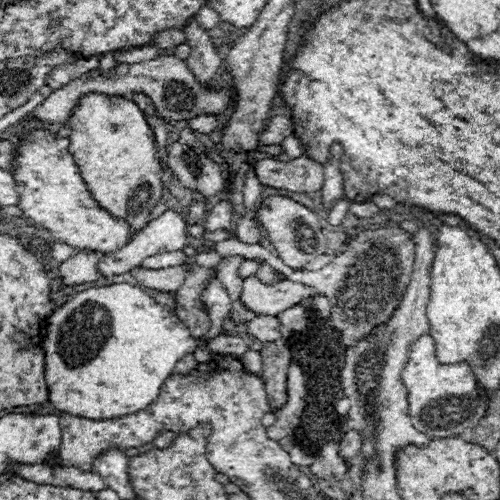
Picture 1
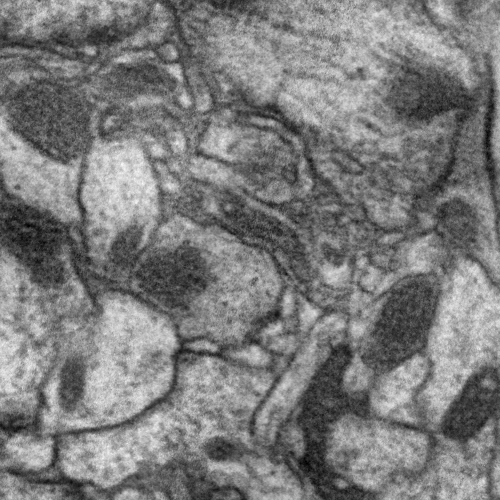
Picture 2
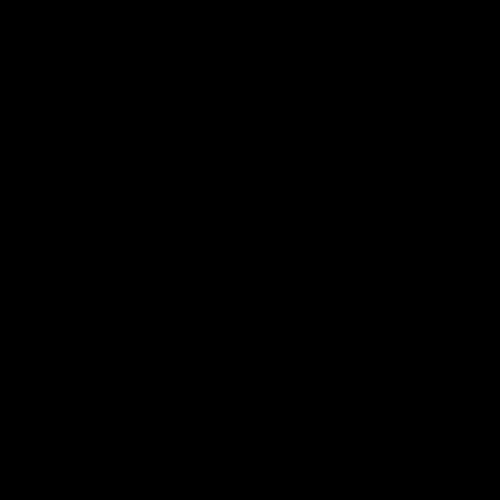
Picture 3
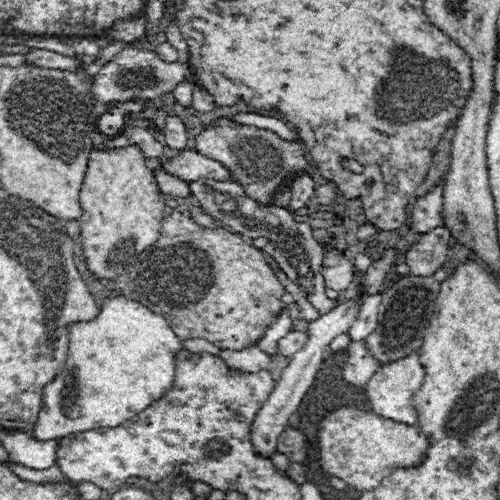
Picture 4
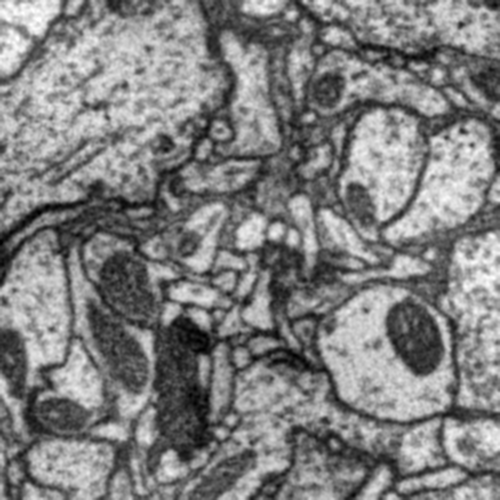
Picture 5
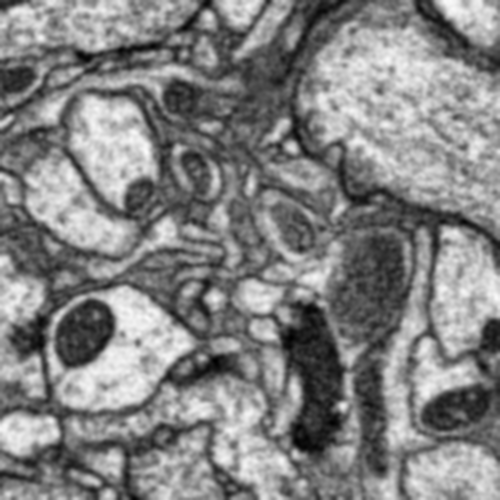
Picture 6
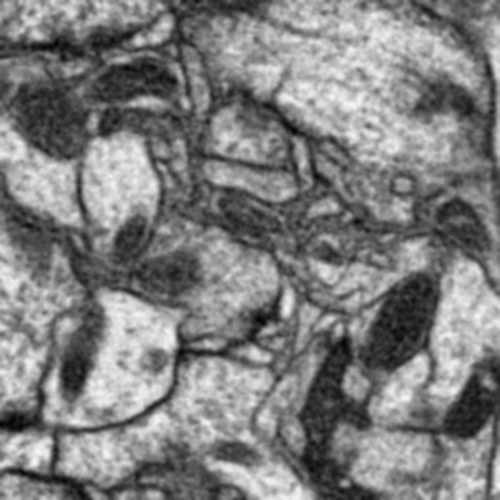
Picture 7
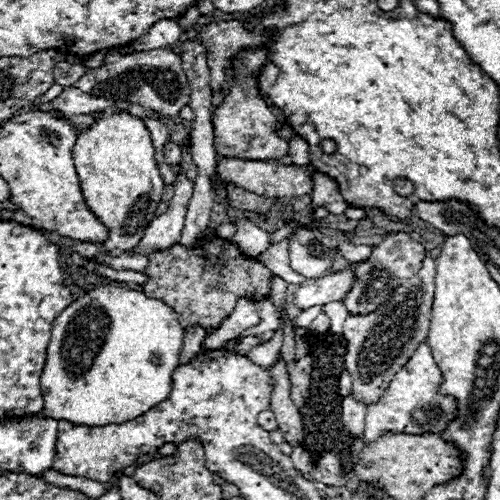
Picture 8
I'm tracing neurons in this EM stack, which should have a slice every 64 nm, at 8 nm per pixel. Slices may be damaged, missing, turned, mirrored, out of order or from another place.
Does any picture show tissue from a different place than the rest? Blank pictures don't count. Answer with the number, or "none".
none

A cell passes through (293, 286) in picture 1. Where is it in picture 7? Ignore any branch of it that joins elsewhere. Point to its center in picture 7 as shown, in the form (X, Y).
(358, 277)

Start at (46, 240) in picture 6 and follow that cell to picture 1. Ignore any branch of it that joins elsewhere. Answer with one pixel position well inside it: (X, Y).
(61, 252)

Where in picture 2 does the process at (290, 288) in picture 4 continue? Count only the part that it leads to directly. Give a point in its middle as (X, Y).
(308, 313)

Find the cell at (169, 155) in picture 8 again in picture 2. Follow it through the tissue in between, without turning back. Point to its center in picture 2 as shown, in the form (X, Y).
(158, 150)

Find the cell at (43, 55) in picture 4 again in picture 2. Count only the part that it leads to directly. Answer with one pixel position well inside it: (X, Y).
(66, 68)

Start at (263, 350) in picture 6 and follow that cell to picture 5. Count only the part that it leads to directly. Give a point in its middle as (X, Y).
(223, 372)

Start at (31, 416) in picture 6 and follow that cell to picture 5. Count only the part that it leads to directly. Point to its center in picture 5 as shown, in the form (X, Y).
(483, 444)

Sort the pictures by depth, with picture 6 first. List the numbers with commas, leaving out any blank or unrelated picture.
6, 1, 5, 8, 7, 2, 4

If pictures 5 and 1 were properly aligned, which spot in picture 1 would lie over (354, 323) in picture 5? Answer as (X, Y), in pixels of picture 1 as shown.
(145, 323)

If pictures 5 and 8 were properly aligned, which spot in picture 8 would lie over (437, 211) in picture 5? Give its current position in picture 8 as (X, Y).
(62, 211)

